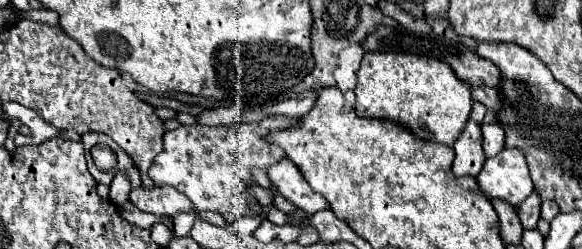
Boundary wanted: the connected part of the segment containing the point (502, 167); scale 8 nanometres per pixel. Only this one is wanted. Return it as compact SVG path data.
M505 148L501 154L487 158L477 182L485 196L507 200L513 206L519 206L533 192L529 168L519 148Z

